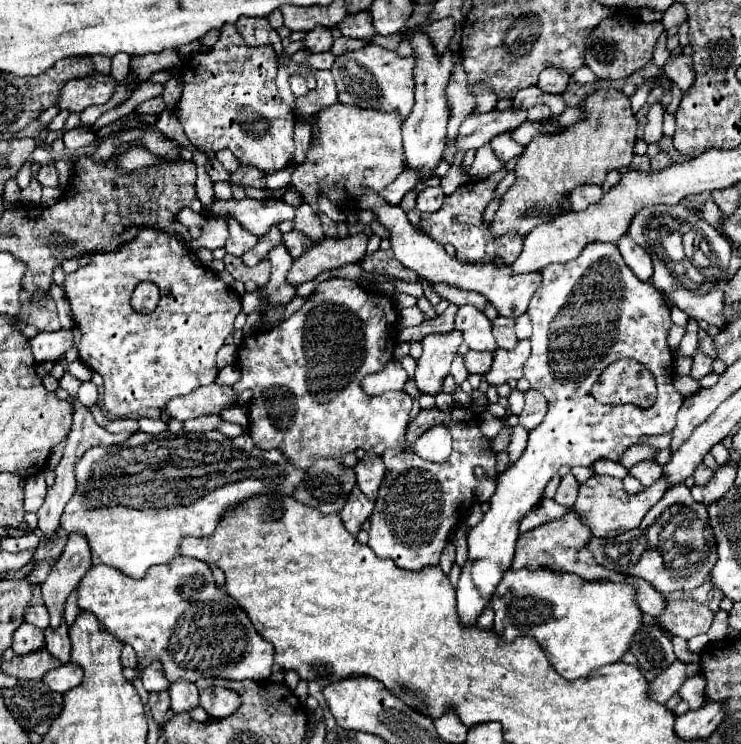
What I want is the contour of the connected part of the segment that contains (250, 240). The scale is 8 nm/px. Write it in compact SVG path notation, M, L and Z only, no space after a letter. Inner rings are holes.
M228 222L228 228L230 228L230 238L226 240L226 246L224 250L230 254L230 256L236 256L240 258L246 250L252 250L258 242L258 238L254 234L250 234L248 230L244 230L242 226L238 226L238 222Z

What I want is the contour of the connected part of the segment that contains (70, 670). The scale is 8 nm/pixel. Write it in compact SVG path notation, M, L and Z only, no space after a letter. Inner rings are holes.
M66 664L60 666L56 670L50 670L44 678L44 682L56 690L56 692L64 692L64 690L72 690L74 686L78 686L82 682L82 668L78 664Z

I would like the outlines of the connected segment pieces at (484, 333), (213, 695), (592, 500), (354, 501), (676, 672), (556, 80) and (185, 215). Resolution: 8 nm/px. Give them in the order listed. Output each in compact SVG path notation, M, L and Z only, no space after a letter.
M460 306L454 320L454 330L462 332L464 342L476 352L496 352L492 322L476 306Z
M210 686L200 692L200 706L206 710L210 718L226 718L230 716L240 704L240 696L224 686Z
M594 474L588 482L584 482L580 486L580 494L578 494L578 500L576 500L576 510L590 524L594 536L614 538L614 536L622 534L626 530L638 528L642 518L646 516L646 512L662 498L664 490L666 490L666 478L664 476L652 488L646 488L644 492L632 496L622 488L622 480L612 478L612 476Z
M354 486L350 498L346 500L346 504L344 504L342 512L340 512L340 518L342 518L344 526L346 526L346 530L352 536L356 536L360 532L360 528L362 528L362 522L372 514L372 510L374 510L374 502L368 500L360 492L358 486Z
M676 660L668 670L658 674L650 682L650 698L664 704L668 698L672 698L680 690L680 686L684 684L684 678L686 678L686 664Z
M546 68L538 80L538 88L548 94L564 94L568 90L568 84L570 78L560 68Z
M182 208L182 210L178 212L178 222L184 224L184 226L198 226L198 228L204 226L202 216L200 216L200 214L194 214L190 208Z

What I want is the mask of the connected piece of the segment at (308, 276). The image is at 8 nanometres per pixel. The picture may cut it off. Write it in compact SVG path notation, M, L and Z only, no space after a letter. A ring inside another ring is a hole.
M364 234L348 236L348 238L326 238L320 244L314 244L308 252L304 252L300 258L294 260L288 282L292 286L298 286L302 282L314 280L318 274L326 270L334 270L346 264L356 264L366 254L368 238Z

